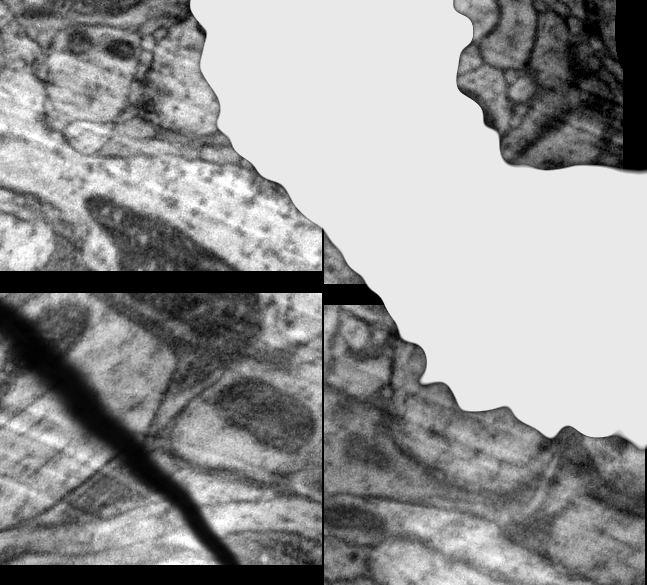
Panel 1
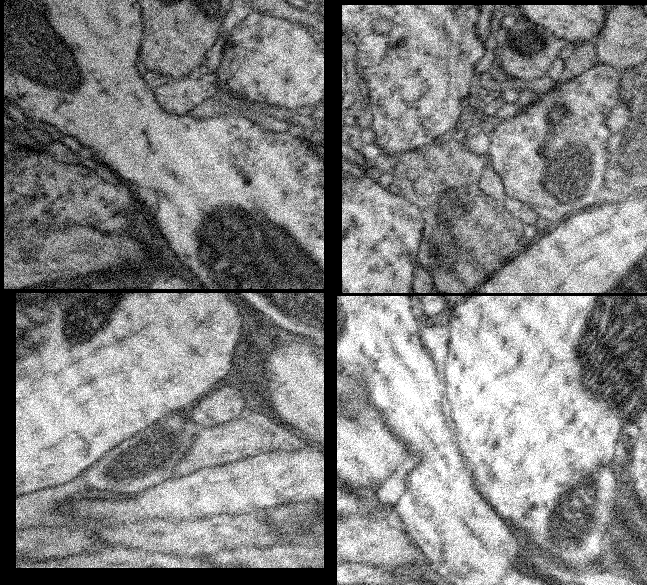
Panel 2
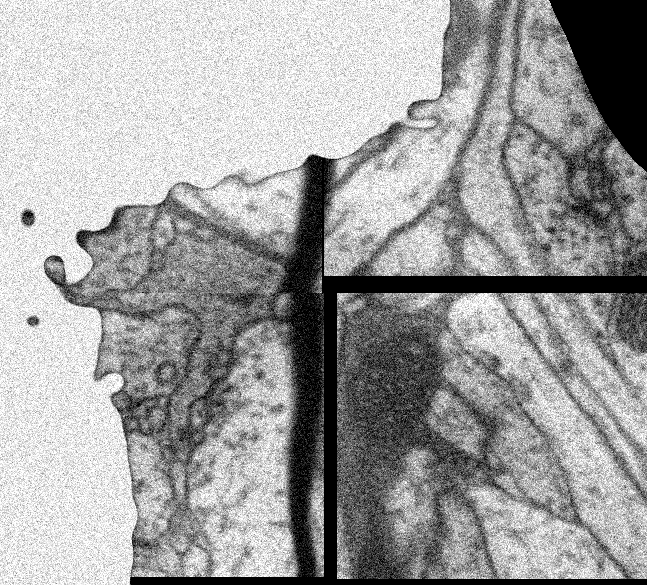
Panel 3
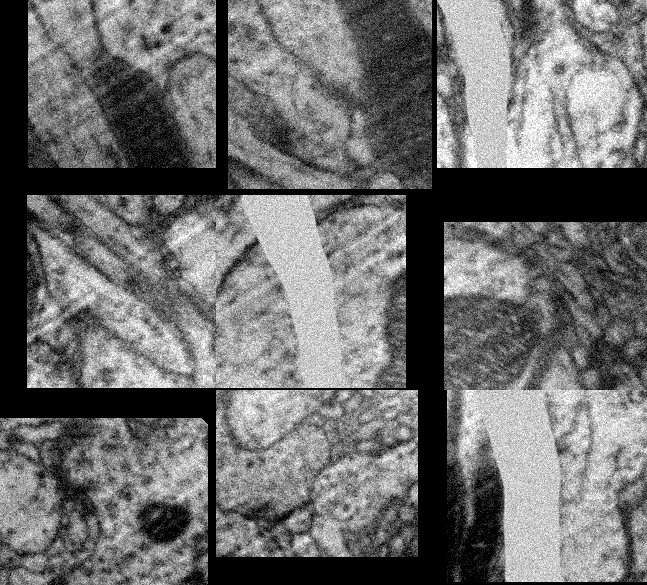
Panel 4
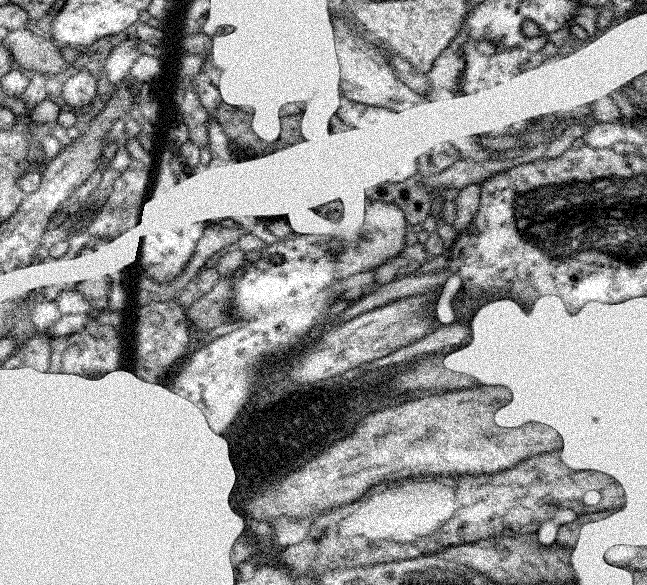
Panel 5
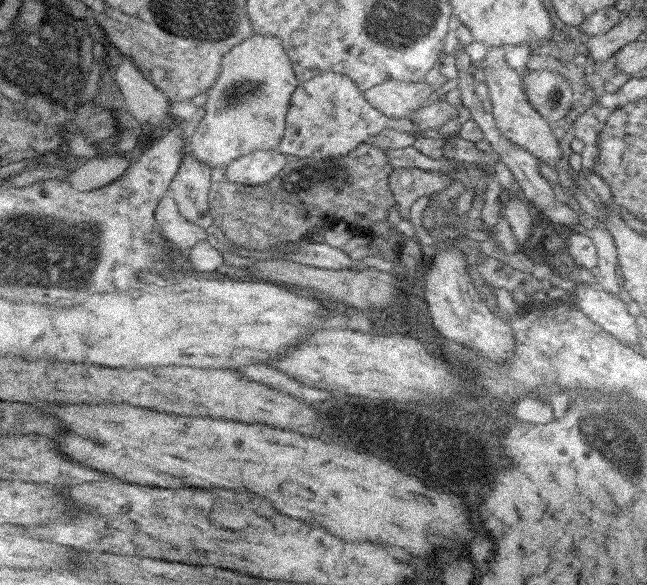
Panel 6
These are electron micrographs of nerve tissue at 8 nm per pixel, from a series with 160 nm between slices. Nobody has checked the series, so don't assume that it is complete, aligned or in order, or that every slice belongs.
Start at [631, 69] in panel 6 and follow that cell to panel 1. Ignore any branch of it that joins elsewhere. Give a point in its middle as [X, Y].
[512, 42]

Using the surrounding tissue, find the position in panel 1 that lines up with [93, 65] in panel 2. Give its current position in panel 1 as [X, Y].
[1, 116]

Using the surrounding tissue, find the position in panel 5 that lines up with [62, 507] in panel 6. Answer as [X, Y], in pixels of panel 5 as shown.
[595, 482]

